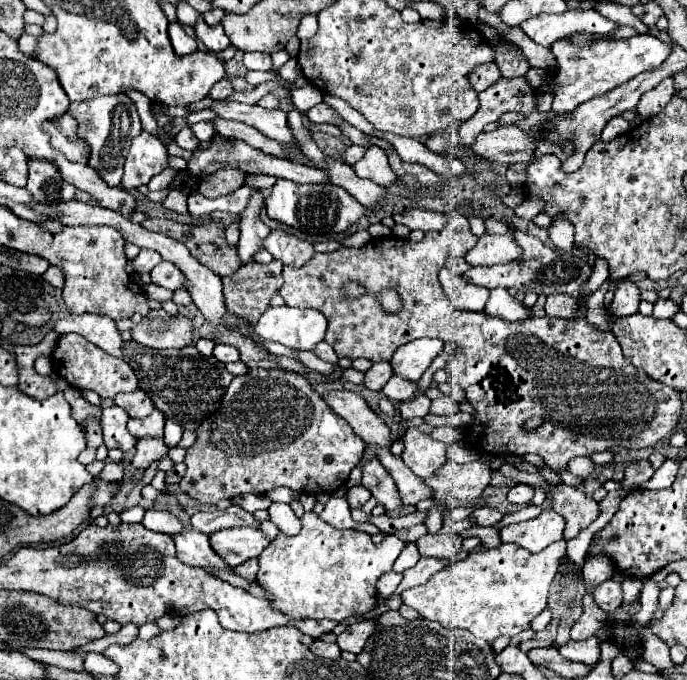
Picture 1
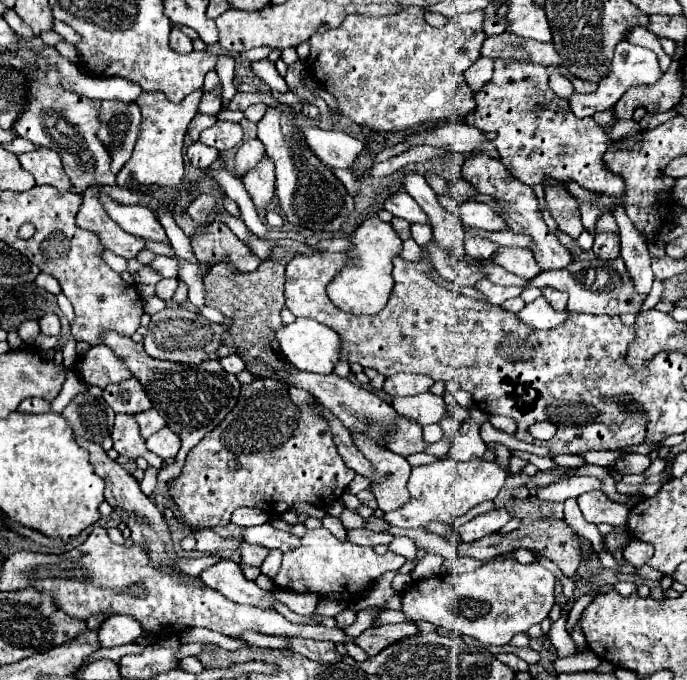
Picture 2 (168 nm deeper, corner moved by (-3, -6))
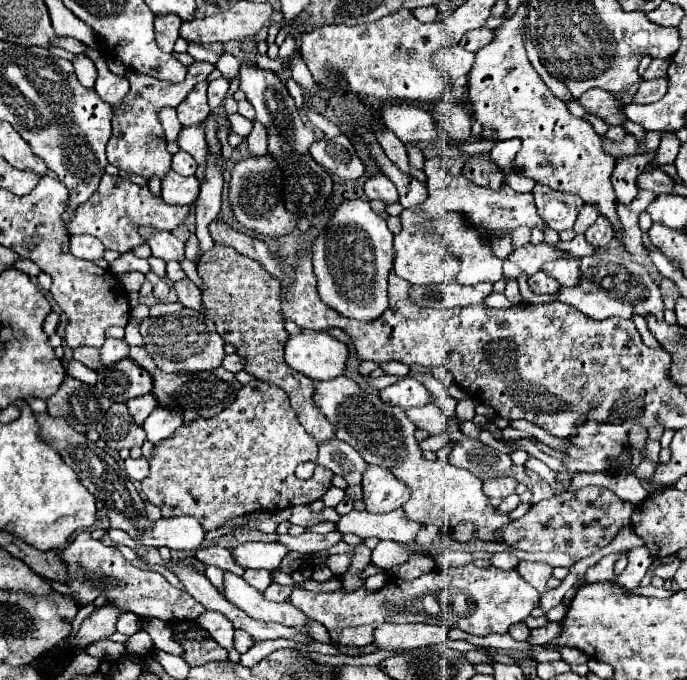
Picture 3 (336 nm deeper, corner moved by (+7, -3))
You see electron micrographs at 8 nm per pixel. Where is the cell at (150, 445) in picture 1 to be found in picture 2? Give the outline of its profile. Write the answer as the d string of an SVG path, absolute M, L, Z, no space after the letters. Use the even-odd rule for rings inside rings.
M164 426L162 430L158 430L156 434L152 434L148 440L146 440L146 444L148 444L148 448L154 452L154 454L158 454L162 460L166 460L166 458L174 458L176 454L178 454L178 450L180 450L180 436L178 434L174 434L168 426Z

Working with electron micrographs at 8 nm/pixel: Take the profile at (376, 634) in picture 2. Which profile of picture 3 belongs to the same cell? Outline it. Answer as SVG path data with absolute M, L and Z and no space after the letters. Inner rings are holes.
M384 623L374 629L374 645L378 649L414 649L434 643L444 643L448 639L448 629L442 625L424 623Z

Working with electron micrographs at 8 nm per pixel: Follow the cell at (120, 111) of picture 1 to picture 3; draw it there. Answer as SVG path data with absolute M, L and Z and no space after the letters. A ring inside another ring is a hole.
M86 47L86 55L94 61L94 65L98 67L98 81L94 85L94 91L98 93L98 97L102 97L102 101L106 101L112 111L116 113L118 105L122 105L128 89L130 89L130 83L124 79L124 77L118 77L114 73L110 73L108 65L106 65L106 59L104 55L94 49L94 47Z

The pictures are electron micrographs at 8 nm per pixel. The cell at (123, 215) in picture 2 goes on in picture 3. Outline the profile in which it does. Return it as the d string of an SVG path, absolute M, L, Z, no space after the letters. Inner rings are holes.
M148 225L140 227L144 241L150 245L152 255L164 261L182 261L184 259L184 243L176 239L170 231L160 231Z

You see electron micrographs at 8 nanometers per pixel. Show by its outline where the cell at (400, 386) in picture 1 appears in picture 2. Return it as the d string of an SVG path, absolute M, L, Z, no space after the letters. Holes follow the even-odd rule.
M426 392L424 396L408 396L408 398L394 398L392 400L394 410L400 416L412 418L418 424L438 424L446 416L446 404L444 398L434 396Z

